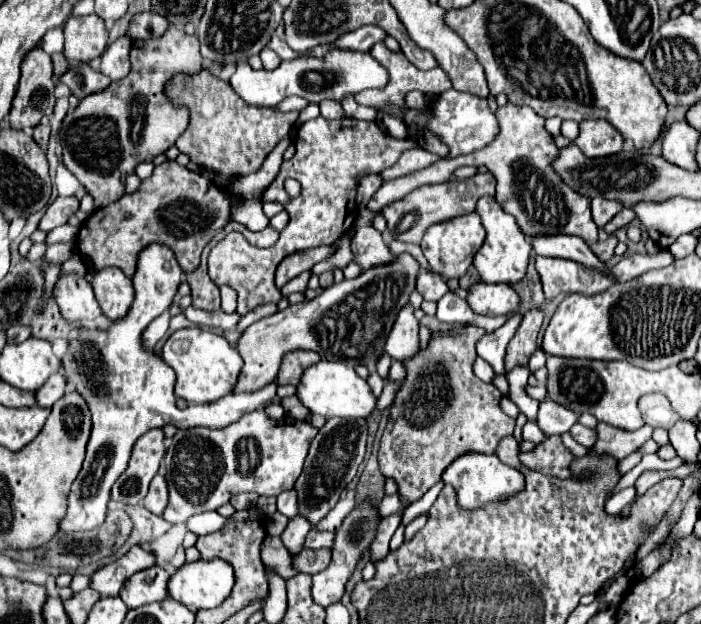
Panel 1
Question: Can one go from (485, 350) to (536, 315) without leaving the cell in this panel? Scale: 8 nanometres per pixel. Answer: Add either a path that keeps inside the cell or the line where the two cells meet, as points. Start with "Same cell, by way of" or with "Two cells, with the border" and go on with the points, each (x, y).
Two cells, with the border (507, 372), (504, 366), (505, 351), (508, 342), (514, 337), (523, 315)

